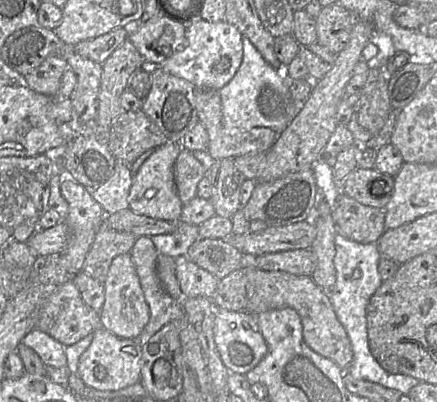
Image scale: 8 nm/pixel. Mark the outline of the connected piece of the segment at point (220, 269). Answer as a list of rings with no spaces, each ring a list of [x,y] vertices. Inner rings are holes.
[[[222,239],[197,240],[188,249],[187,257],[219,280],[247,262],[244,254]]]

